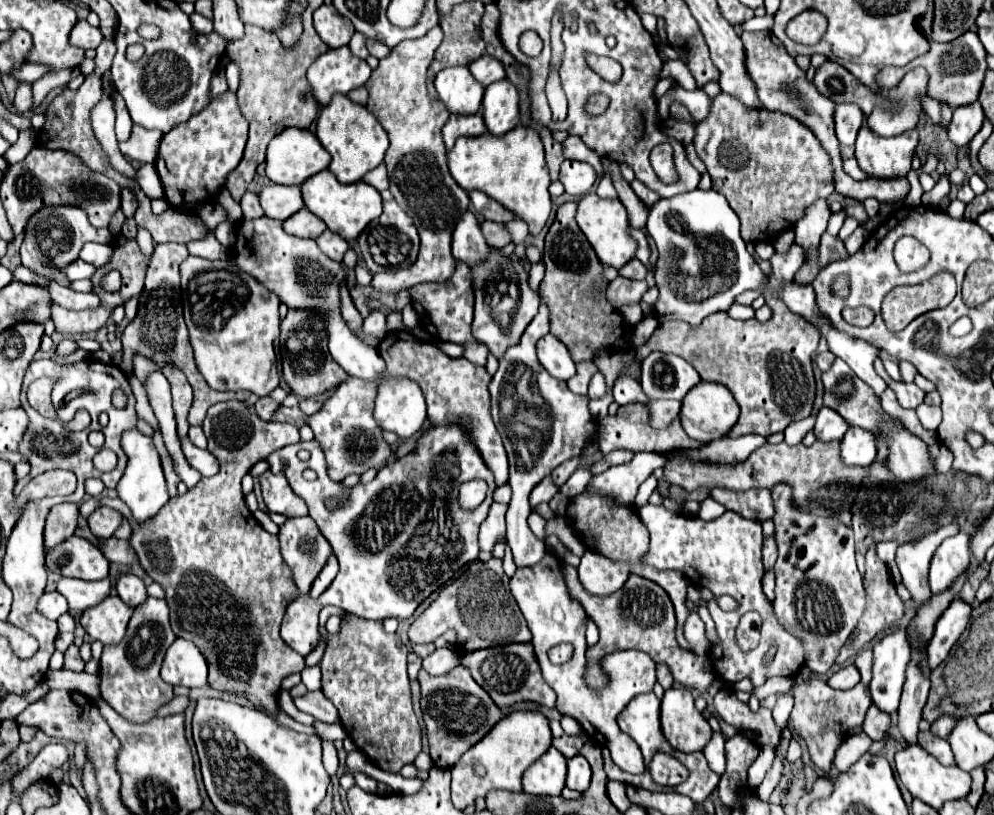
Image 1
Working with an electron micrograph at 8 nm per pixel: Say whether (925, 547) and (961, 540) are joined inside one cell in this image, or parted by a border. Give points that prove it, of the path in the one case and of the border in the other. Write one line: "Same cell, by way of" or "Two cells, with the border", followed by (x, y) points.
Two cells, with the border (932, 594), (928, 584), (931, 559), (938, 546), (947, 537), (955, 536), (958, 532)

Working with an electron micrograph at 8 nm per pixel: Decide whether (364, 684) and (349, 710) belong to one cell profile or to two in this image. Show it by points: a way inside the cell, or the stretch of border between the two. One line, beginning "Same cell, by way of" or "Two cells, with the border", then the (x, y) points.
Same cell, by way of (358, 698)

